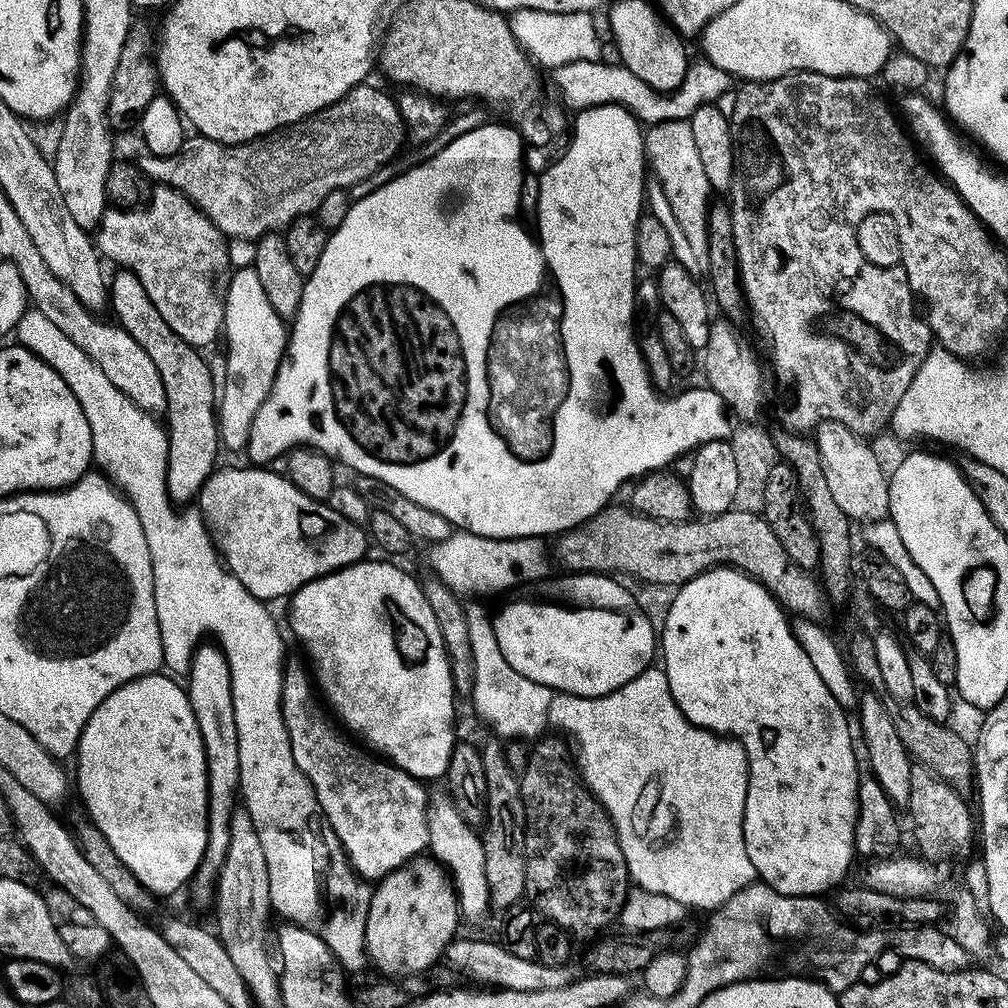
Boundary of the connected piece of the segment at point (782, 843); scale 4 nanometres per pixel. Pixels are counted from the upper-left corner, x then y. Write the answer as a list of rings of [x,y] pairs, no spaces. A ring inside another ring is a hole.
[[[717,566],[700,572],[694,579],[675,589],[676,597],[664,616],[664,632],[659,633],[658,644],[662,649],[662,667],[670,682],[670,694],[682,710],[682,714],[694,726],[705,728],[734,740],[739,740],[748,756],[748,789],[746,790],[746,806],[744,807],[744,841],[746,854],[750,854],[750,862],[754,862],[757,877],[768,884],[778,894],[791,896],[820,896],[824,892],[831,893],[841,887],[852,868],[852,859],[858,856],[856,851],[856,815],[858,814],[858,782],[862,775],[861,769],[856,769],[856,752],[852,749],[852,732],[848,729],[849,713],[826,690],[826,685],[814,670],[810,658],[806,658],[806,650],[796,640],[792,633],[790,616],[779,602],[769,594],[768,588],[762,586],[754,577],[748,576],[739,568]]]

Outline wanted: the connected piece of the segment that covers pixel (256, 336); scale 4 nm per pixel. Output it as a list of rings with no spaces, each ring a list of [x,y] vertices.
[[[251,267],[237,268],[231,274],[233,276],[230,277],[229,280],[228,280],[228,293],[224,292],[223,296],[222,296],[223,304],[224,304],[224,327],[223,327],[223,331],[222,331],[222,336],[223,336],[224,340],[228,339],[228,361],[226,361],[225,364],[224,364],[224,384],[223,384],[223,380],[222,380],[222,387],[219,389],[219,392],[218,392],[218,423],[219,423],[219,426],[220,426],[220,442],[221,442],[221,445],[223,445],[223,447],[225,449],[227,449],[227,451],[228,451],[228,448],[229,448],[229,450],[232,451],[232,452],[243,453],[245,451],[245,449],[247,449],[247,446],[248,446],[248,439],[250,438],[250,426],[254,422],[254,414],[258,414],[258,410],[262,406],[262,402],[266,402],[266,398],[268,397],[268,395],[270,394],[270,390],[274,386],[274,378],[278,374],[278,366],[282,362],[282,358],[284,357],[285,351],[288,347],[289,329],[286,327],[286,321],[284,319],[282,319],[281,316],[278,315],[277,312],[274,310],[274,306],[270,306],[270,298],[266,298],[266,290],[262,290],[262,282],[258,282],[258,274],[255,272],[255,270],[253,268],[251,268]]]

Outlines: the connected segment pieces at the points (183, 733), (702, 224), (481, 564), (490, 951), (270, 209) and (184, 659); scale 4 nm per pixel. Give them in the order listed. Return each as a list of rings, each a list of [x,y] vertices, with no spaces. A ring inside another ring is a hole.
[[[168,674],[139,676],[114,690],[90,714],[74,753],[74,784],[80,787],[83,807],[126,870],[160,898],[191,881],[208,841],[207,760],[202,734],[187,691],[171,679],[175,680]]]
[[[667,120],[653,124],[645,131],[645,157],[649,167],[654,170],[655,181],[665,191],[669,205],[673,209],[674,218],[678,221],[677,231],[682,234],[691,258],[696,264],[695,271],[699,277],[707,277],[709,272],[709,239],[706,231],[708,205],[711,203],[712,189],[706,170],[699,160],[695,149],[694,134],[685,120]]]
[[[456,530],[450,538],[427,549],[428,560],[436,571],[433,572],[435,579],[450,586],[450,590],[467,601],[470,650],[474,658],[470,703],[500,738],[521,736],[522,739],[531,741],[539,737],[549,727],[548,711],[554,692],[553,689],[518,674],[518,670],[514,670],[514,666],[510,666],[510,662],[502,658],[502,650],[498,650],[498,638],[492,629],[490,612],[488,616],[487,610],[476,600],[492,596],[495,592],[504,592],[507,588],[516,588],[519,584],[532,584],[535,580],[542,579],[548,572],[548,560],[550,564],[550,552],[549,549],[548,552],[544,549],[544,544],[545,541],[539,536],[519,536],[517,540],[503,540]]]
[[[453,939],[446,949],[446,960],[457,973],[465,972],[473,976],[484,986],[495,986],[497,989],[510,990],[548,990],[551,987],[562,987],[572,982],[574,972],[571,967],[555,968],[537,962],[535,959],[527,960],[510,954],[500,942],[492,940],[460,940]]]
[[[358,84],[321,112],[245,144],[223,144],[196,134],[193,140],[185,139],[183,148],[174,155],[149,155],[138,163],[149,180],[176,188],[188,197],[226,237],[257,241],[261,236],[287,229],[299,216],[313,215],[326,194],[362,182],[362,178],[374,174],[405,147],[406,129],[397,101],[370,85]]]
[[[35,310],[25,311],[16,321],[14,336],[23,347],[42,358],[74,390],[86,422],[90,422],[92,454],[101,473],[107,474],[117,489],[130,501],[142,522],[142,534],[146,534],[146,546],[150,550],[150,562],[154,574],[154,606],[158,614],[158,630],[162,634],[163,667],[169,673],[187,673],[193,651],[205,638],[214,638],[224,652],[229,663],[232,679],[234,715],[238,728],[238,759],[240,769],[240,796],[243,807],[254,818],[254,830],[262,841],[262,851],[266,854],[266,870],[270,870],[270,898],[277,917],[308,928],[330,946],[337,964],[345,973],[355,974],[365,971],[369,963],[368,951],[364,948],[366,934],[366,914],[370,910],[372,888],[369,881],[352,871],[347,856],[332,852],[341,851],[339,838],[332,833],[328,820],[316,797],[312,784],[298,770],[294,754],[290,750],[290,738],[282,712],[282,682],[284,681],[284,640],[274,617],[268,613],[269,605],[254,598],[238,578],[229,572],[223,559],[218,555],[215,544],[208,534],[208,528],[197,509],[192,506],[177,510],[168,497],[166,474],[168,473],[168,433],[165,425],[154,418],[153,413],[144,412],[86,354],[46,318],[46,314]]]

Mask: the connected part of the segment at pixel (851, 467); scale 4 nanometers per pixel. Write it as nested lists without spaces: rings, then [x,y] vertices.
[[[824,420],[814,429],[816,449],[834,502],[851,521],[867,524],[885,519],[889,510],[888,476],[874,457],[869,443],[837,420]]]

